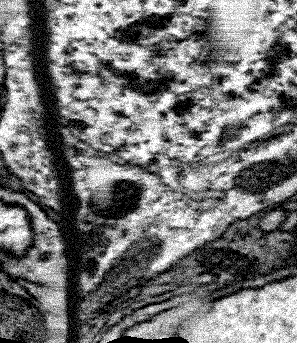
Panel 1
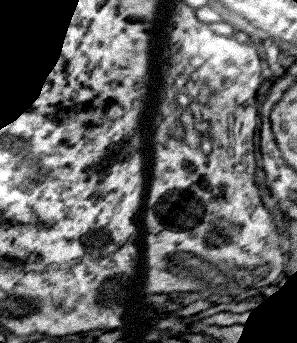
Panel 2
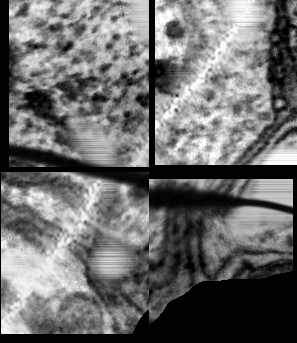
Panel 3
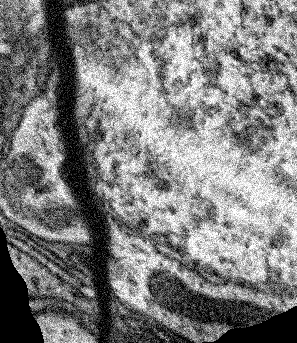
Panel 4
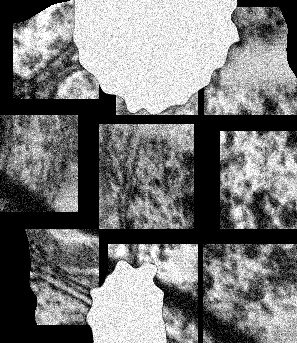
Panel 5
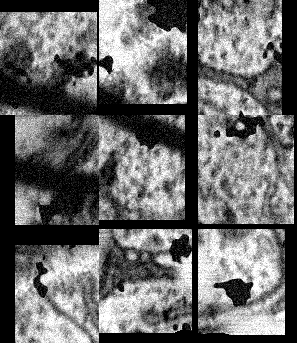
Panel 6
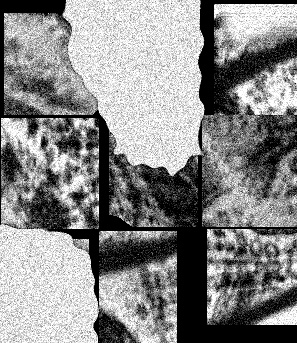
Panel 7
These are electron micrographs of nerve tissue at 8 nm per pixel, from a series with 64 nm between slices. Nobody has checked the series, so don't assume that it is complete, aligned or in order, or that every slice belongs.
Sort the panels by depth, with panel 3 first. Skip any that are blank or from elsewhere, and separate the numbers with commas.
3, 6, 2, 1, 5, 4, 7

